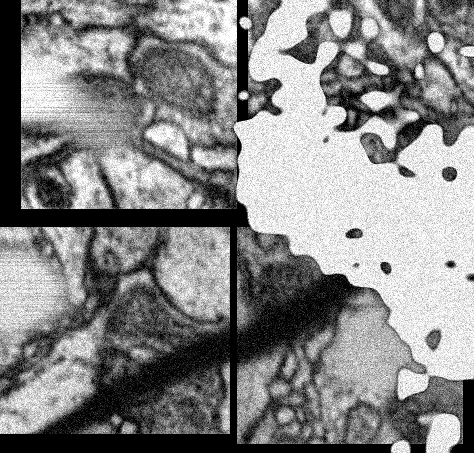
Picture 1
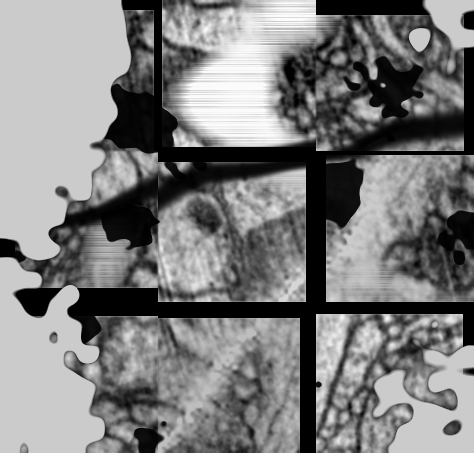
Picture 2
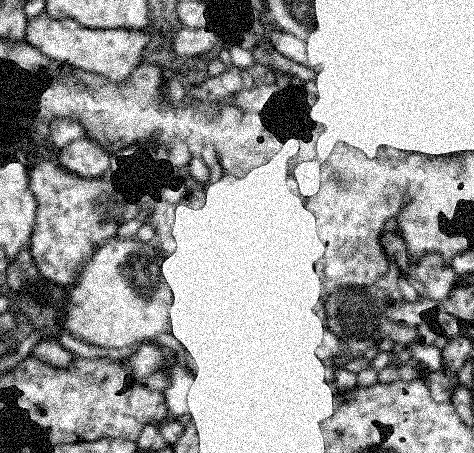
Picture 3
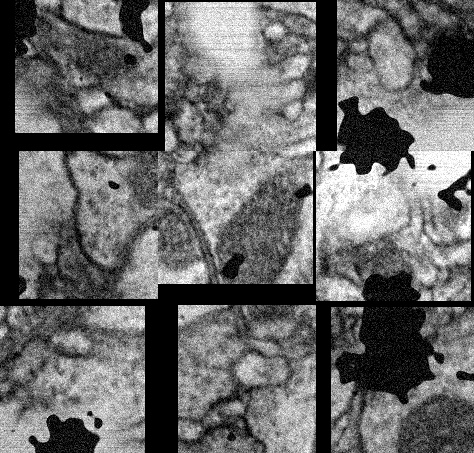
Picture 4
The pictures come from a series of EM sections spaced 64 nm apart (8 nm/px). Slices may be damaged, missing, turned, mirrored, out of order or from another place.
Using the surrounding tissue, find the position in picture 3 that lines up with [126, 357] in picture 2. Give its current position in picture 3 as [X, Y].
[48, 402]

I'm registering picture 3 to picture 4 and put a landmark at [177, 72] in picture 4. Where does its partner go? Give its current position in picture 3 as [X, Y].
[142, 92]

